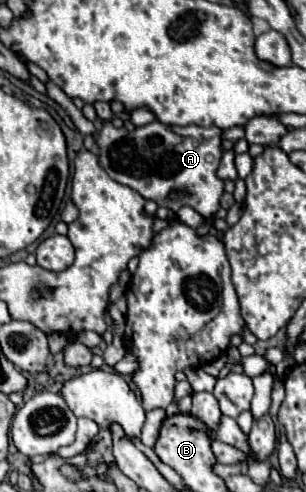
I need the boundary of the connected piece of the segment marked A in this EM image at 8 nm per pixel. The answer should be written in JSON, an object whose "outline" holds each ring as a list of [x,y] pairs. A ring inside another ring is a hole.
{"outline":[[[104,122],[96,140],[100,166],[110,178],[130,186],[146,200],[154,200],[172,212],[182,206],[192,206],[206,220],[212,220],[220,210],[220,196],[224,192],[224,182],[216,176],[216,168],[222,158],[222,130],[216,126],[190,126],[186,132],[188,134],[180,136],[170,126],[160,122],[152,122],[128,132],[126,128],[114,128],[112,122]],[[174,192],[180,196],[170,198]]]}

